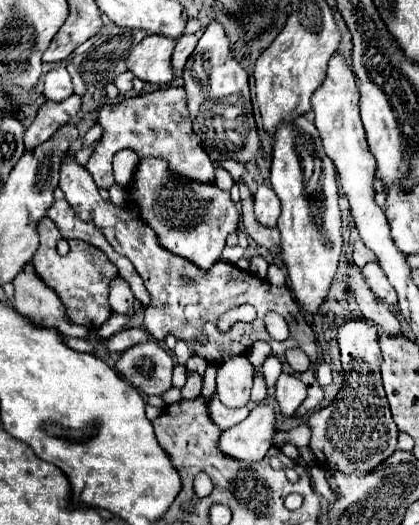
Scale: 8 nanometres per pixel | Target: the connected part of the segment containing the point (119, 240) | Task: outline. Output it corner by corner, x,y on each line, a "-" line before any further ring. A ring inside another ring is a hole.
63,159
61,161
61,179
59,179
59,187
65,193
65,199
69,201
69,205
73,207
73,211
83,219
83,221
93,221
95,227
107,237
107,241
111,243
111,247
119,253
131,259
131,263
135,265
137,273
143,277
147,291
153,297
153,303
147,307
151,311
151,315
145,315
145,327
147,331
155,337
155,339
165,339
167,333
173,333
177,339
185,339
189,343
195,343
193,351
195,355
205,357
211,363
223,363
225,359
237,355
237,353
247,353
251,349
251,345
255,341
267,341
271,343
271,335
265,329
265,313
275,311
279,313
287,325
289,325
289,339
283,343
275,343
273,341
273,355
285,355
285,349
289,347
297,347
301,351
305,351
305,355
311,359
311,367
305,373
297,373
297,377
307,385
307,399
301,403
301,407
297,409
297,415
307,415
311,409
315,409
321,399
323,399
323,387
317,383
315,379
315,363
317,363
317,345
315,345
315,335
311,331
311,327
305,323
305,317
301,315
297,303
293,301
291,293
287,287
275,287
271,283
267,283
265,279
257,279
255,275
249,275
245,271
241,271
239,267
225,263
225,261
217,261
211,269
201,269
197,265
193,265
191,261
181,259
175,253
169,253
169,249
165,251
165,247
159,243
157,233
145,225
143,221
129,217
129,213
125,213
123,207
115,207
113,203
105,201
99,195
97,185
93,183
93,177
89,175
89,171
85,171
83,167
79,167
75,163
75,159
-
181,277
191,277
191,285
185,285
181,281
-
241,303
251,303
253,307
257,307
257,319
253,323
241,323
237,321
227,333
217,329
217,319
233,309
235,305
-
197,333
205,333
207,335
207,343
201,343
195,339

